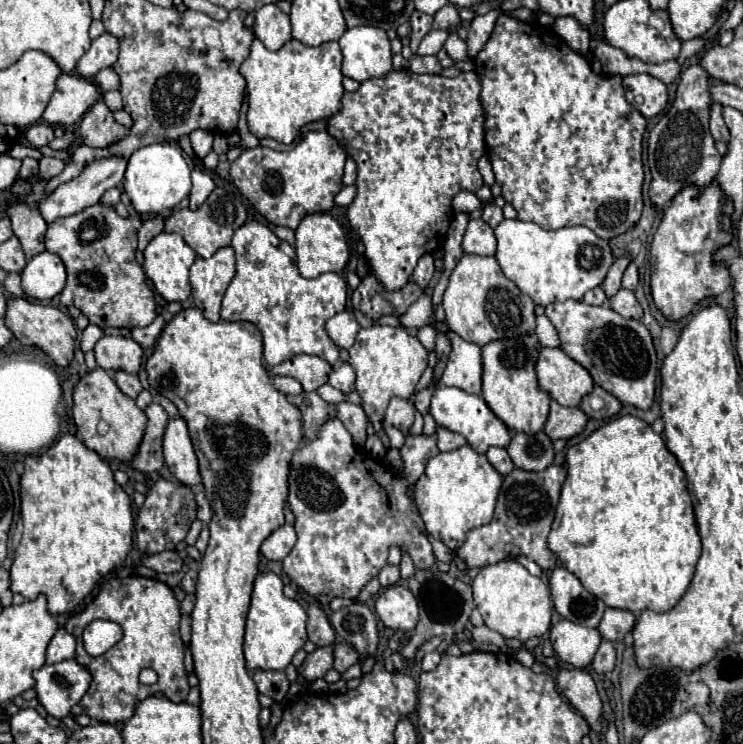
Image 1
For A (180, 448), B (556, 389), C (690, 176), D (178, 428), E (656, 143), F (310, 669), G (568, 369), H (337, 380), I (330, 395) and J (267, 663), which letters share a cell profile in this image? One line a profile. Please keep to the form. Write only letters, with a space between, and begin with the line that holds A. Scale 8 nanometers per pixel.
A D
B G
C E
F
H
I
J

